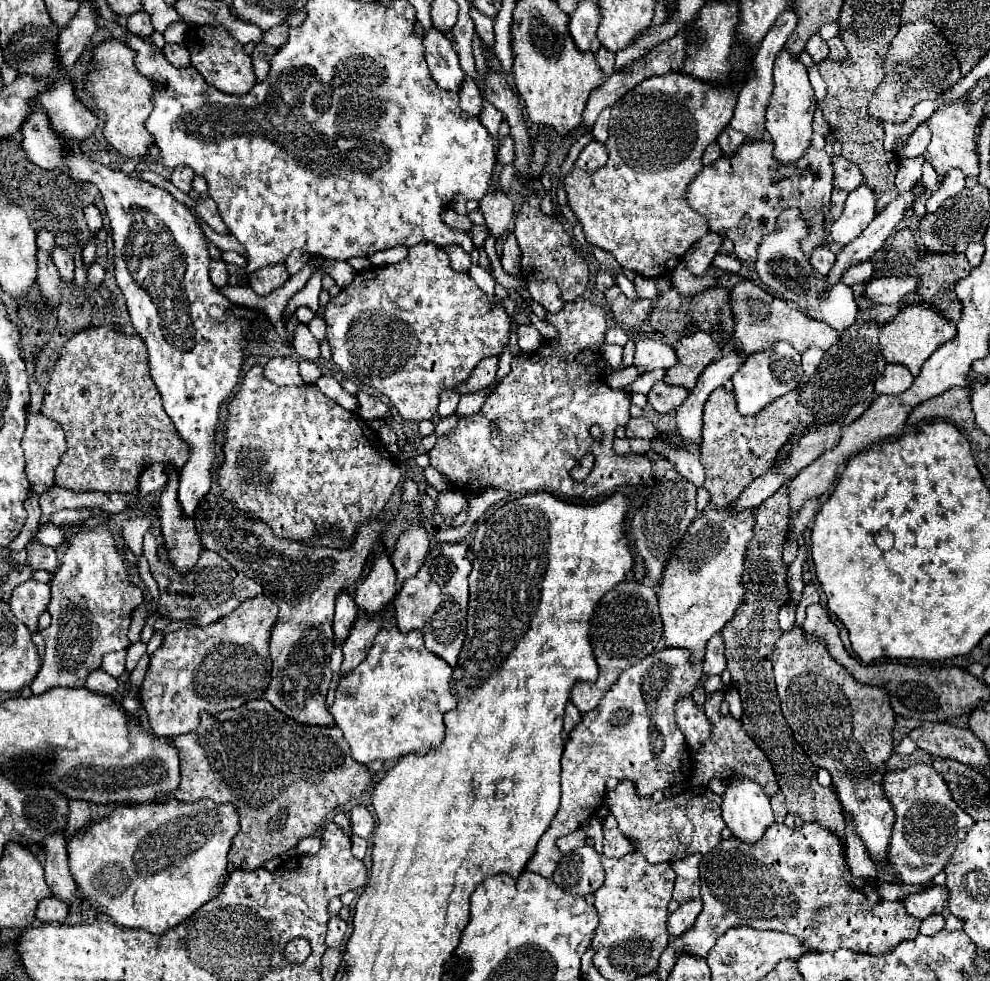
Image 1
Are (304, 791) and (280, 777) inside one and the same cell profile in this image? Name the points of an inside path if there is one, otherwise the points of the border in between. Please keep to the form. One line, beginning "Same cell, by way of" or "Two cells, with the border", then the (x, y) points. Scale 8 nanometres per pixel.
Same cell, by way of (304, 788)

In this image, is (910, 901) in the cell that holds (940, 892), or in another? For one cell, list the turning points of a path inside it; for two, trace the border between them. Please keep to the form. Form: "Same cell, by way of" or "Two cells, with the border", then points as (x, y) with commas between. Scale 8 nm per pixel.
Same cell, by way of (925, 898)

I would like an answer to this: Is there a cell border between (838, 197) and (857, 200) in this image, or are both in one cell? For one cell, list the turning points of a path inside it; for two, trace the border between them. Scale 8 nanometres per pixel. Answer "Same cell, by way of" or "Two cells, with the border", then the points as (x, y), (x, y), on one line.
Two cells, with the border (835, 220), (839, 218), (841, 212), (843, 211), (843, 208), (845, 207), (845, 200), (847, 199), (848, 191)

